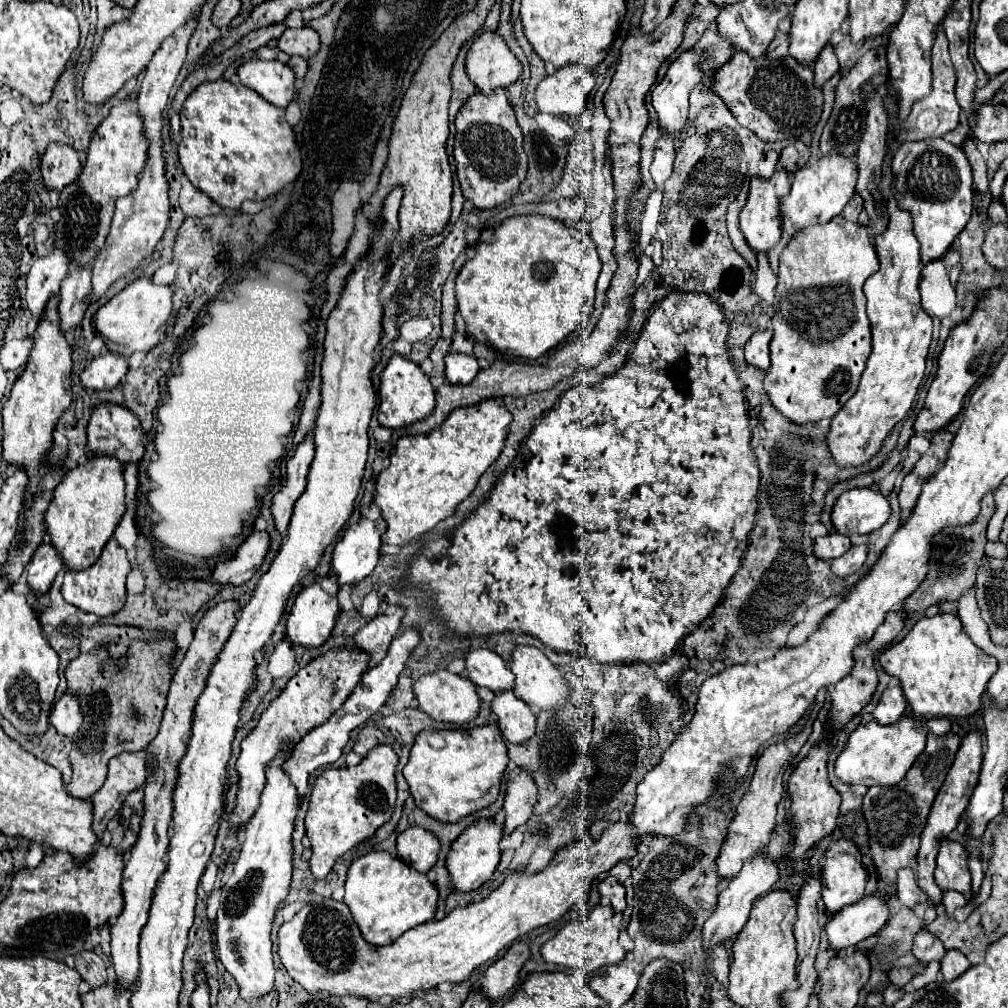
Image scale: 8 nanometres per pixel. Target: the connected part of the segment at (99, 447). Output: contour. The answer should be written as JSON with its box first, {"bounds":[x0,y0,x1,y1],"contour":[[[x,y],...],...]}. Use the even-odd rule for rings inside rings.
{"bounds":[88,401,144,463],"contour":[[[112,401],[100,403],[92,409],[88,445],[96,455],[114,455],[122,463],[140,461],[144,455],[140,437],[142,427],[138,415],[130,413],[130,409]]]}

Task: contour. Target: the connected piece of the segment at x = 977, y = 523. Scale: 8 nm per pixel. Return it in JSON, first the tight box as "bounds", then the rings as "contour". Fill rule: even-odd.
{"bounds":[902,493,996,613],"contour":[[[986,493],[980,501],[980,515],[972,523],[946,527],[936,535],[930,549],[930,559],[928,559],[930,571],[922,581],[922,585],[904,601],[902,605],[904,613],[924,613],[930,605],[936,605],[942,601],[958,601],[958,597],[976,581],[978,561],[984,557],[984,545],[988,543],[986,527],[990,517],[994,515],[994,509],[996,507],[994,507],[992,493]]]}

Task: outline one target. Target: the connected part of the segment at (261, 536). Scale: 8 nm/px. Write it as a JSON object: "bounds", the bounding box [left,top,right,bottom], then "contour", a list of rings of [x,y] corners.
{"bounds":[214,531,270,585],"contour":[[[254,531],[238,549],[238,555],[234,559],[216,563],[214,569],[214,581],[218,583],[230,583],[230,585],[244,585],[248,583],[258,567],[264,563],[266,555],[270,551],[270,535],[266,531]]]}

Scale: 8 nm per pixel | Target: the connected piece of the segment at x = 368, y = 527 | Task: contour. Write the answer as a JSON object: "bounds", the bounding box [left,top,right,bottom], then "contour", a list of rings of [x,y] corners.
{"bounds":[332,519,386,585],"contour":[[[360,519],[360,523],[350,525],[344,533],[344,537],[336,543],[334,553],[332,553],[332,575],[336,577],[338,585],[358,585],[360,581],[364,581],[372,569],[376,567],[378,559],[380,559],[380,537],[386,531],[386,523],[384,521],[370,521],[370,519]]]}

